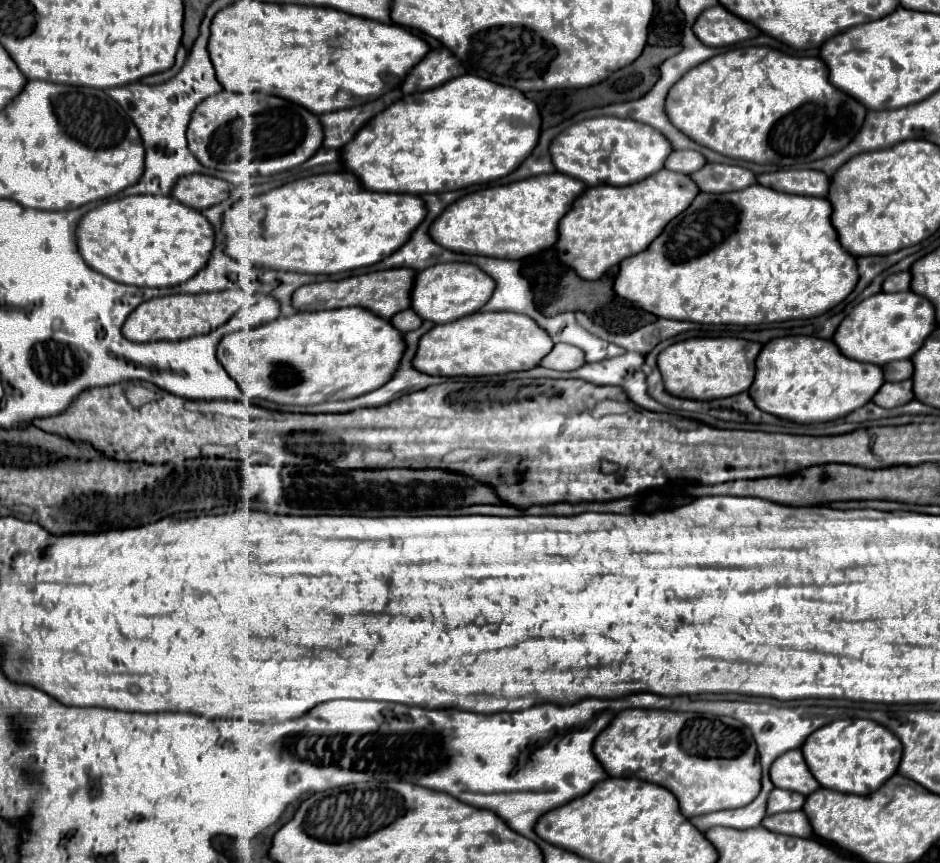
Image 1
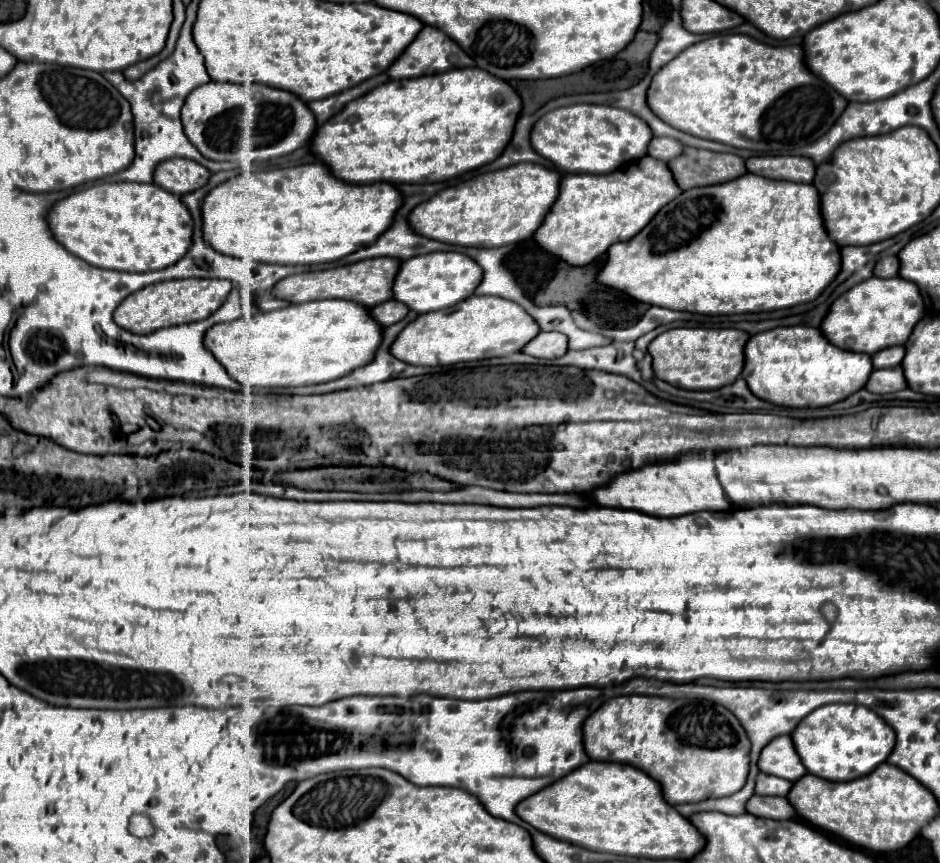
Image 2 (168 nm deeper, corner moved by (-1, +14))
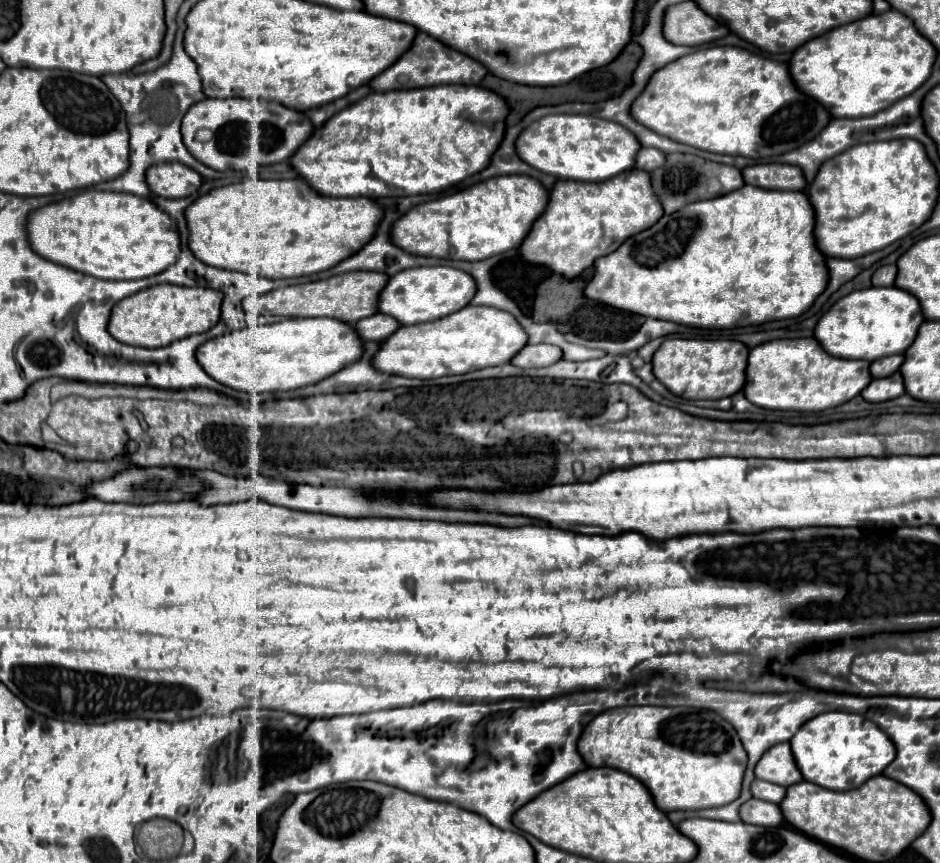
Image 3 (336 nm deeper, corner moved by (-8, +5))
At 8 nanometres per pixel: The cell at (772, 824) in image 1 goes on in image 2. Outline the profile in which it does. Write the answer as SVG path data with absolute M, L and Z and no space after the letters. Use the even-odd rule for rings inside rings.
M753 796L747 802L747 812L753 816L765 816L765 818L773 818L773 820L791 820L795 818L793 806L789 804L789 800L781 798L781 796Z

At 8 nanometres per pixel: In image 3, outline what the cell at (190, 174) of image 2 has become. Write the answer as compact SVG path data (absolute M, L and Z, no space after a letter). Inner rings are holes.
M160 163L148 169L146 183L152 195L178 199L196 193L202 185L202 177L182 163Z

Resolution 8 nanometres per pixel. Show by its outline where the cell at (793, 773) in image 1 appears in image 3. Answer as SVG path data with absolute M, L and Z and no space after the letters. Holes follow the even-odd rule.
M780 743L780 745L774 745L772 749L768 749L756 763L754 773L758 779L774 781L776 785L784 785L784 787L790 787L790 785L802 781L802 775L798 771L792 751L790 751L790 743Z

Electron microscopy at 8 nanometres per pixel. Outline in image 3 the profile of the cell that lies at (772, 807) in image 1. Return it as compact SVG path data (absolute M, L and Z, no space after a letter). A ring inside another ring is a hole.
M754 779L750 791L752 791L752 797L772 801L772 803L780 803L786 795L786 789L782 785L776 785L770 781L760 781L760 779Z

